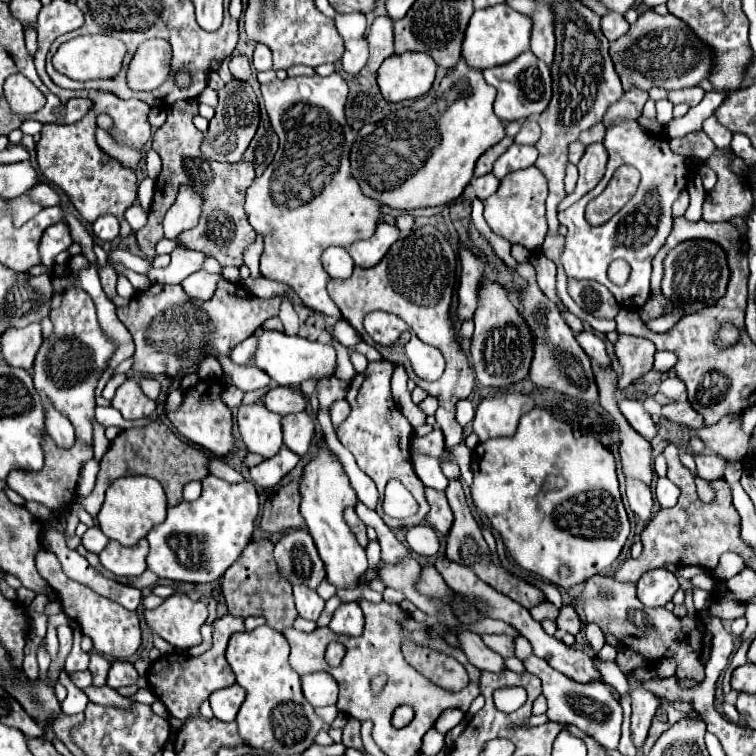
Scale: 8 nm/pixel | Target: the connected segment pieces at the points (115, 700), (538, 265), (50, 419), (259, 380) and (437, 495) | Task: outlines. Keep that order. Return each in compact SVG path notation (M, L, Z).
M87 686L83 688L83 692L89 696L91 702L95 704L107 704L107 706L121 706L121 708L127 708L131 704L129 698L125 696L119 696L113 688L109 686Z
M543 254L533 256L529 262L531 262L531 264L535 266L535 270L537 270L537 284L539 284L541 292L547 294L547 298L557 304L557 308L559 308L561 314L565 314L565 306L563 306L561 298L557 296L557 288L555 288L555 274L557 274L555 262L551 262L549 258L545 258Z
M45 398L47 404L47 434L55 440L59 448L71 448L75 444L75 434L71 428L71 422L65 416L59 416L55 408L51 408L51 402Z
M217 356L217 360L223 366L223 374L231 378L231 384L237 386L243 392L259 390L265 384L271 384L271 378L265 372L259 372L259 368L247 364L247 366L233 366L227 356Z
M425 488L425 496L431 506L431 510L427 514L427 524L439 534L447 534L453 524L453 512L447 504L447 498L443 496L443 492L437 492L431 488Z

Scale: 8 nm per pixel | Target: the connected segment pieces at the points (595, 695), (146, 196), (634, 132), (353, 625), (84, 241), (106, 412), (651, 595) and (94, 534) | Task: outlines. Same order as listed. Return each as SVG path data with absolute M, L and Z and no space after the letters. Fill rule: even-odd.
M529 656L527 660L523 660L525 670L533 672L535 676L541 678L543 682L543 696L547 698L549 710L547 710L547 718L551 722L557 722L561 726L573 724L579 730L583 730L585 734L593 736L601 746L615 750L619 736L621 736L621 704L615 700L615 690L609 684L579 684L571 678L567 678L565 674L553 670L545 660L539 660L537 656Z
M149 176L143 178L143 182L139 184L139 204L141 204L145 210L149 210L149 206L151 206L153 186L155 186L155 180L151 180Z
M619 120L607 128L605 134L605 148L609 152L609 164L607 172L601 178L601 182L587 192L579 202L569 206L567 210L559 212L559 222L567 226L565 234L565 246L561 252L561 266L565 270L567 278L575 280L597 280L603 286L609 288L609 292L615 296L615 300L621 306L633 306L641 308L647 298L649 298L649 278L651 278L651 260L659 252L659 248L665 244L667 236L671 234L673 228L673 218L671 218L671 206L679 198L679 194L687 188L691 182L691 160L689 156L675 154L669 146L671 138L669 136L659 136L659 134L649 134L643 132L643 128L637 124L637 120ZM629 164L641 172L641 182L635 192L635 196L605 224L601 226L591 226L585 220L585 208L587 204L597 198L607 182L611 180L613 172ZM623 258L631 266L631 276L625 286L615 286L607 278L607 268L613 260Z
M357 602L341 604L335 610L329 624L329 628L341 636L359 636L359 632L363 632L363 626L365 626L365 620Z
M63 210L63 222L69 226L71 230L71 238L73 242L77 242L81 246L81 254L87 256L89 262L95 262L95 254L93 254L93 238L89 238L89 232L85 230L85 226L69 212L69 210Z
M97 406L97 422L103 426L103 428L109 428L109 426L119 426L121 429L131 428L133 426L146 426L151 422L157 420L158 417L149 416L146 419L141 420L123 420L121 418L121 414L119 414L119 410L115 410L115 408L101 408L101 406Z
M665 568L649 570L637 582L637 596L645 606L665 606L679 590L677 576Z
M95 524L95 526L91 526L85 534L83 534L83 546L89 550L89 552L95 552L95 554L99 554L105 546L107 546L107 542L109 542L109 538L99 530L99 526Z

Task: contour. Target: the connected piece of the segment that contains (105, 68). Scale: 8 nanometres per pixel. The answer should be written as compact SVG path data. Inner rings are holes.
M89 34L89 36L77 36L63 46L59 46L57 54L53 56L53 66L73 78L73 80L101 80L101 78L115 78L121 72L123 58L127 54L125 44L119 38L107 36L107 34Z

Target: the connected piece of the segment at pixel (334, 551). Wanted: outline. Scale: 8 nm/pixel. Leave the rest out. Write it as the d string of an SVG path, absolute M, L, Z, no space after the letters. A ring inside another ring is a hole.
M323 446L317 458L305 466L305 472L301 478L301 514L305 518L309 534L315 540L319 556L325 564L327 582L333 584L337 590L341 588L353 590L369 568L365 550L357 544L355 536L351 534L349 526L343 520L343 510L355 504L357 504L357 496L349 484L349 478L343 472L341 462L327 446Z

